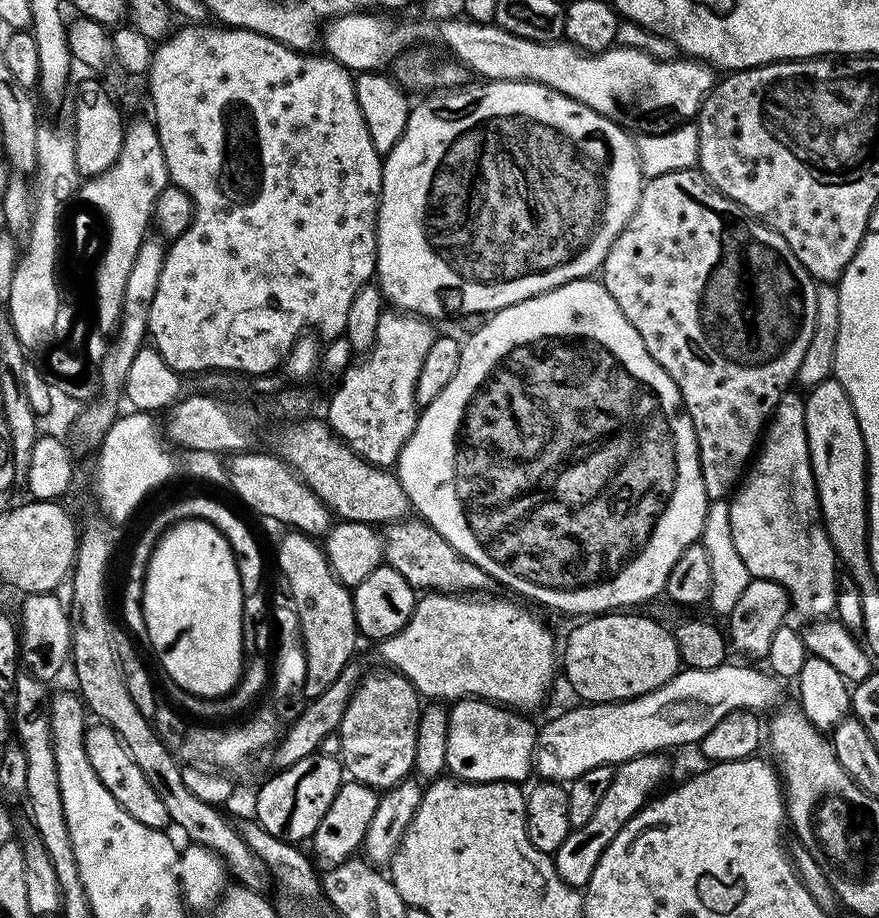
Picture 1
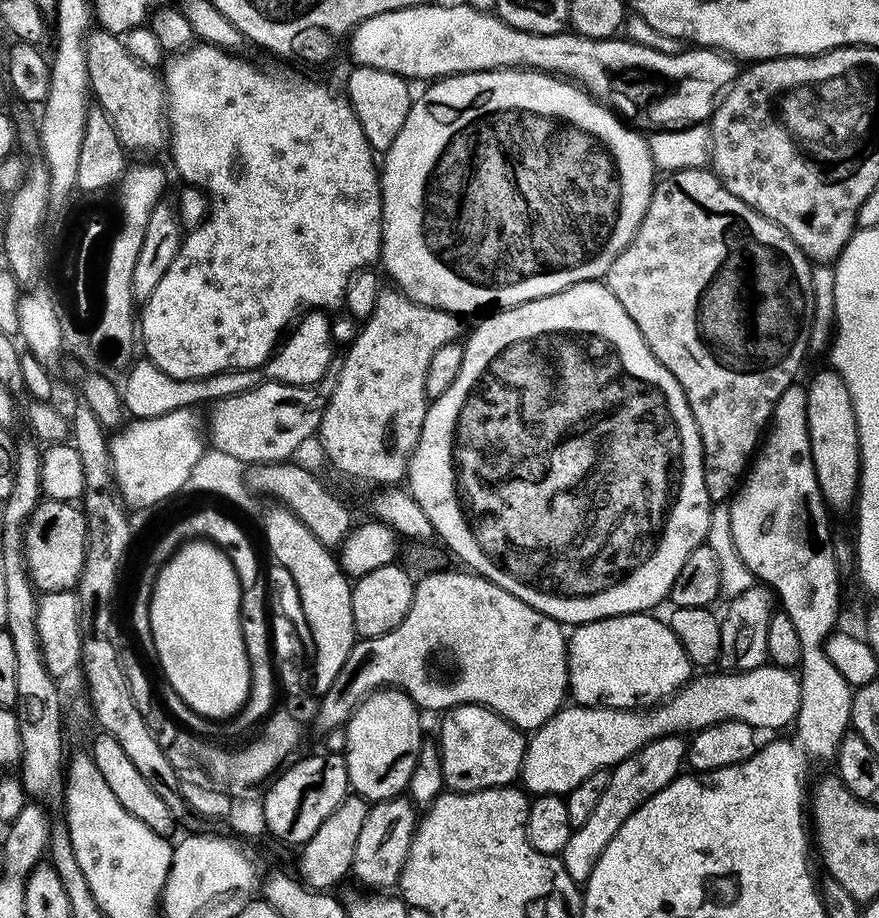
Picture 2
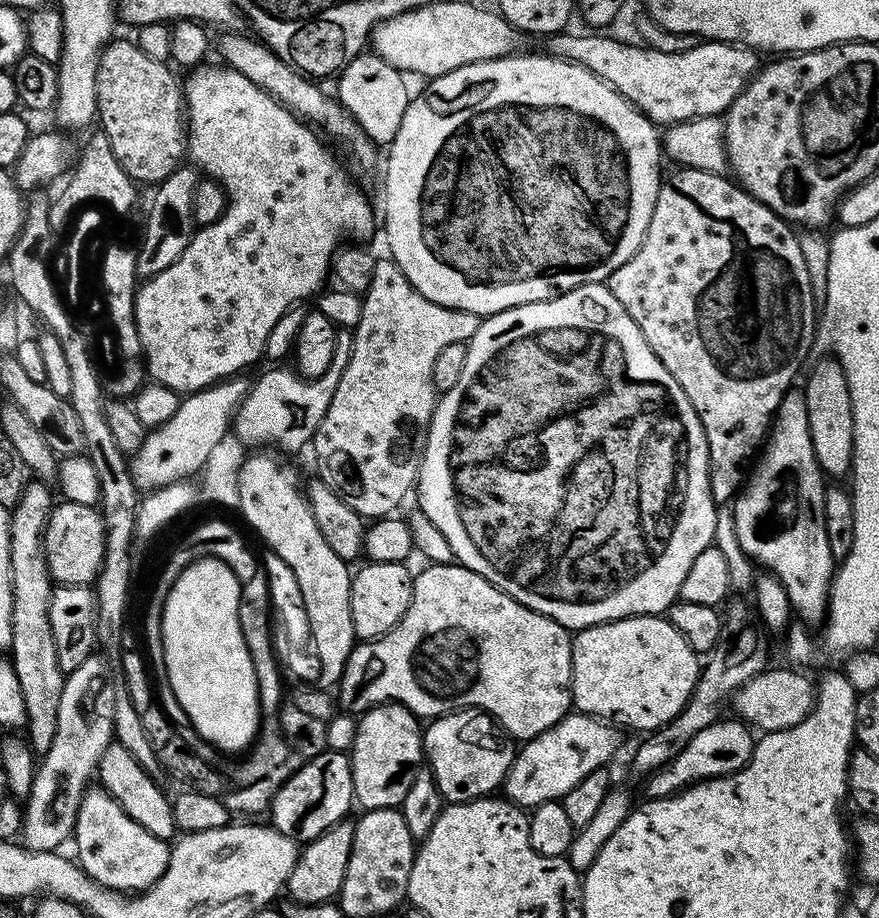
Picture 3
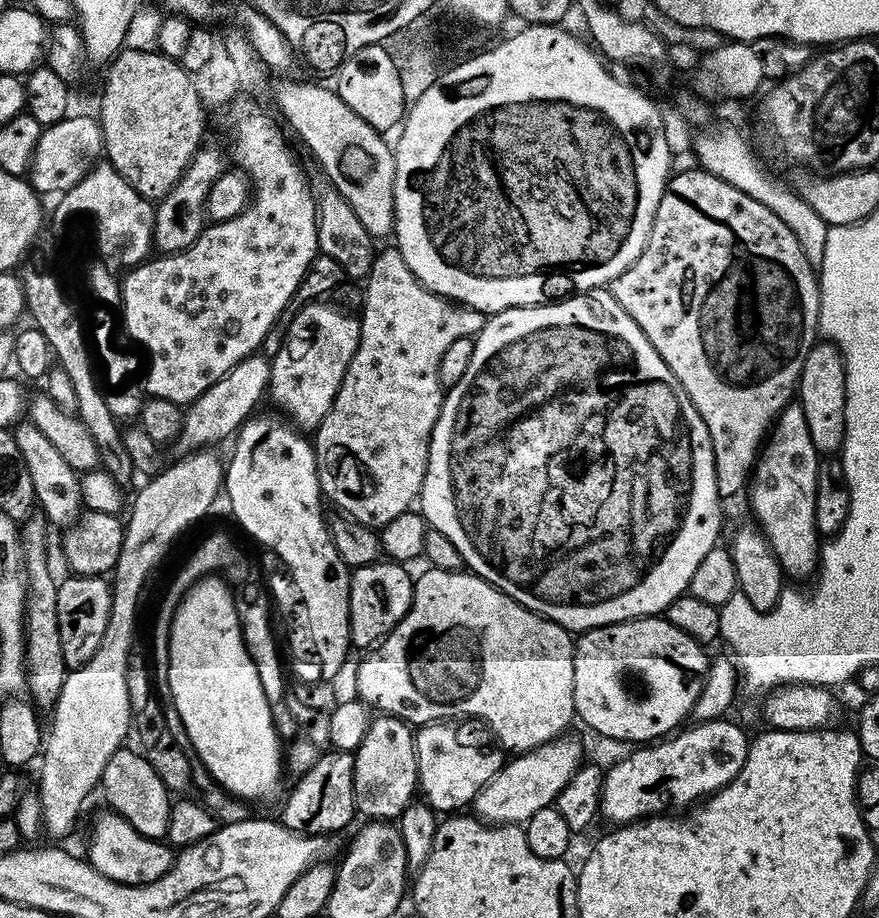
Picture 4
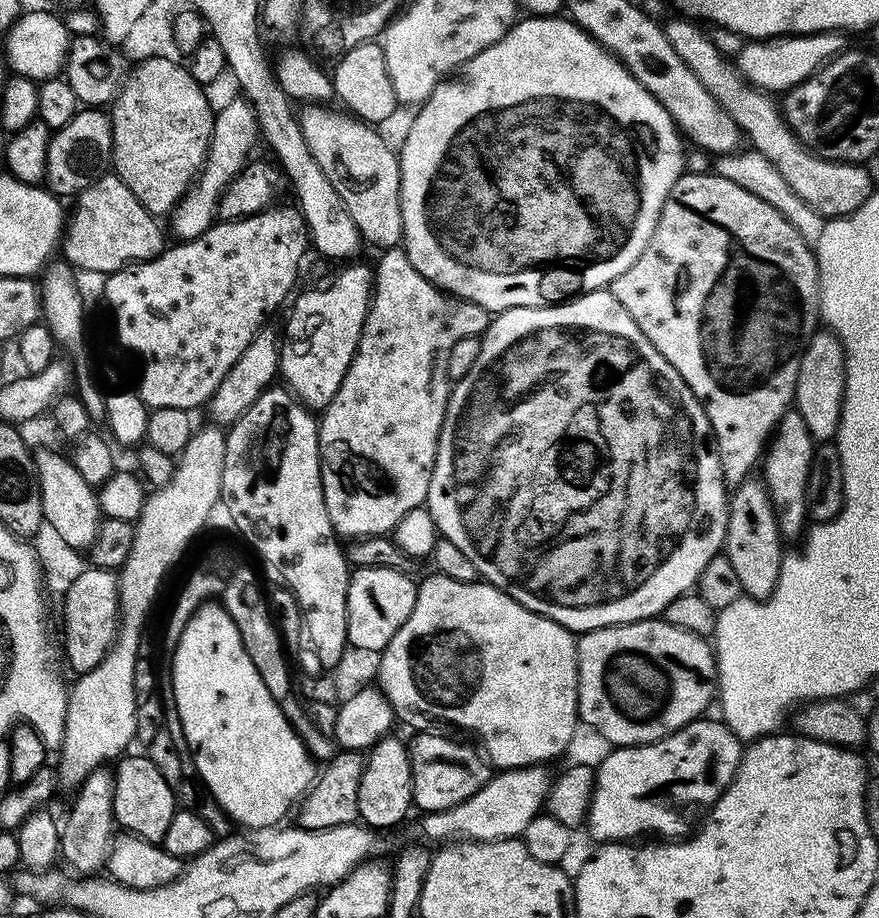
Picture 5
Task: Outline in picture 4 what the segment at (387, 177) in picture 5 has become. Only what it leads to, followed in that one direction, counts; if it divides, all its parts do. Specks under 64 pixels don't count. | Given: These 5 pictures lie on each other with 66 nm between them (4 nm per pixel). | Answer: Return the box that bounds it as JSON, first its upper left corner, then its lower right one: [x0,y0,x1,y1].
[274,78,396,238]

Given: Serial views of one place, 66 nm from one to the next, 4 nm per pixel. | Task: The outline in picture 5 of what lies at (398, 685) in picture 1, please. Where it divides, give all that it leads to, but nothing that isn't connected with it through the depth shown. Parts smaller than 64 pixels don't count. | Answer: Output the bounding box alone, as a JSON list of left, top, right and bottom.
[356,734,412,830]

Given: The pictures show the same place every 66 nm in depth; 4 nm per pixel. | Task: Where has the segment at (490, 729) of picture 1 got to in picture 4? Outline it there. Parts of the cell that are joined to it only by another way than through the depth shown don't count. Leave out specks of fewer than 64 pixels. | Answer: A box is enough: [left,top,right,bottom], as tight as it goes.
[415,721,506,814]

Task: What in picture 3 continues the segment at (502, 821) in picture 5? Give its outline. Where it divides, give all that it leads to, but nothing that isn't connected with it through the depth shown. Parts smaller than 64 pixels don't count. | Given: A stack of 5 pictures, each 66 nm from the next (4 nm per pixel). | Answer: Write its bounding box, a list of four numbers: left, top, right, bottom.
[502,716,621,810]

